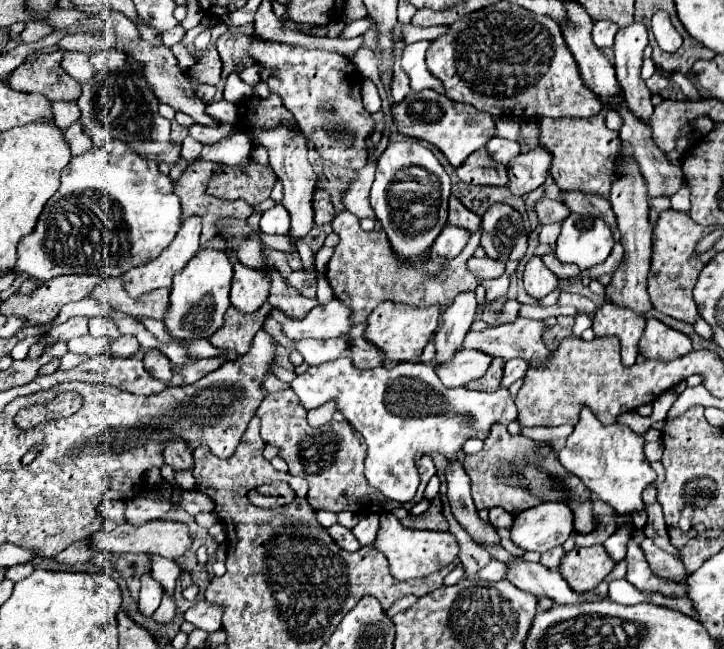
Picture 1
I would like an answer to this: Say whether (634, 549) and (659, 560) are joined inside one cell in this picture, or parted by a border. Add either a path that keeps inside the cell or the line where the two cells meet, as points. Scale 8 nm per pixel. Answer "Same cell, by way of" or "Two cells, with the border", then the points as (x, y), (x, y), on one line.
Two cells, with the border (642, 537), (641, 546), (654, 575), (664, 581), (679, 584), (684, 582)

